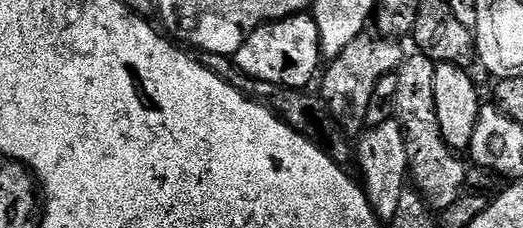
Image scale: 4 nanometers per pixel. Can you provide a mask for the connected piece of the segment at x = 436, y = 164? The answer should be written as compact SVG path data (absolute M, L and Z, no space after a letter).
M412 51L405 56L404 62L400 65L399 69L396 70L395 75L398 79L398 95L396 96L396 112L395 116L400 122L400 128L404 131L404 138L406 139L406 151L408 152L408 172L410 174L410 181L413 186L419 192L424 194L424 200L432 206L433 210L443 211L448 209L459 199L461 193L465 192L466 184L464 185L464 180L467 179L468 173L464 170L464 161L463 156L458 155L457 150L452 149L447 143L446 139L442 139L442 131L438 127L438 115L434 111L434 71L436 70L437 64L434 61L431 61L426 54L419 51Z

